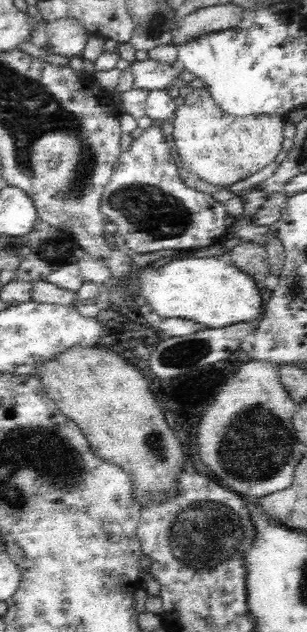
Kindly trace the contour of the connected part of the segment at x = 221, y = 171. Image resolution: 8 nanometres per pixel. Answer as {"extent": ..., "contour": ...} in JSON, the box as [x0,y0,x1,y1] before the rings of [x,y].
{"extent":[171,88,286,190],"contour":[[[204,88],[184,91],[185,101],[180,105],[173,122],[171,139],[182,158],[182,164],[190,175],[201,179],[220,190],[254,176],[256,172],[270,166],[286,143],[283,136],[284,119],[279,116],[258,118],[232,118],[226,116],[215,104],[210,93]]]}

